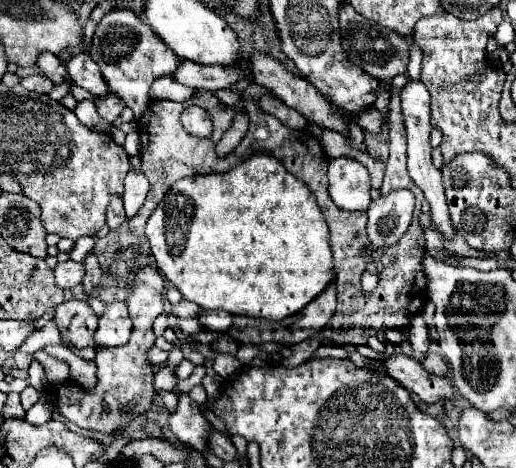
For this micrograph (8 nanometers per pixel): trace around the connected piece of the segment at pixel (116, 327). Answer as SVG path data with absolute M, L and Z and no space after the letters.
M114 301L106 305L100 317L100 325L94 333L98 347L120 347L128 343L132 331L132 319L124 301Z

